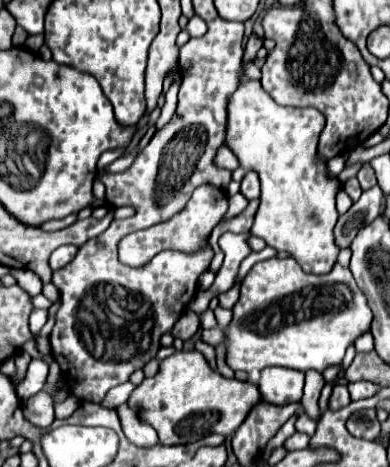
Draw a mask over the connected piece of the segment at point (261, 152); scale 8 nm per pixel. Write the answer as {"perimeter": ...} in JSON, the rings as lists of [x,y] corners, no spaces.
{"perimeter":[[[245,80],[237,92],[229,98],[227,118],[227,146],[237,154],[239,164],[247,170],[255,170],[261,178],[261,204],[251,228],[253,236],[259,236],[275,250],[289,252],[305,272],[325,274],[337,262],[339,248],[333,242],[333,228],[339,218],[335,210],[335,196],[341,190],[341,182],[327,172],[327,160],[317,154],[319,134],[325,126],[325,116],[315,108],[289,108],[279,106],[257,80]]]}

